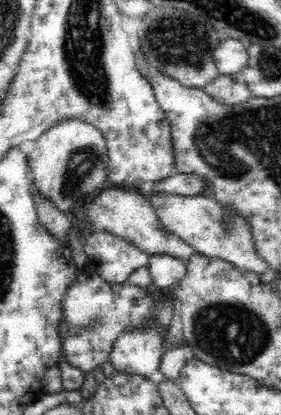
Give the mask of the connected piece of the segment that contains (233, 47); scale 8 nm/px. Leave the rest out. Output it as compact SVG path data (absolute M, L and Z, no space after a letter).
M230 37L222 38L213 49L212 57L216 61L219 75L234 75L248 66L246 46L239 40Z

